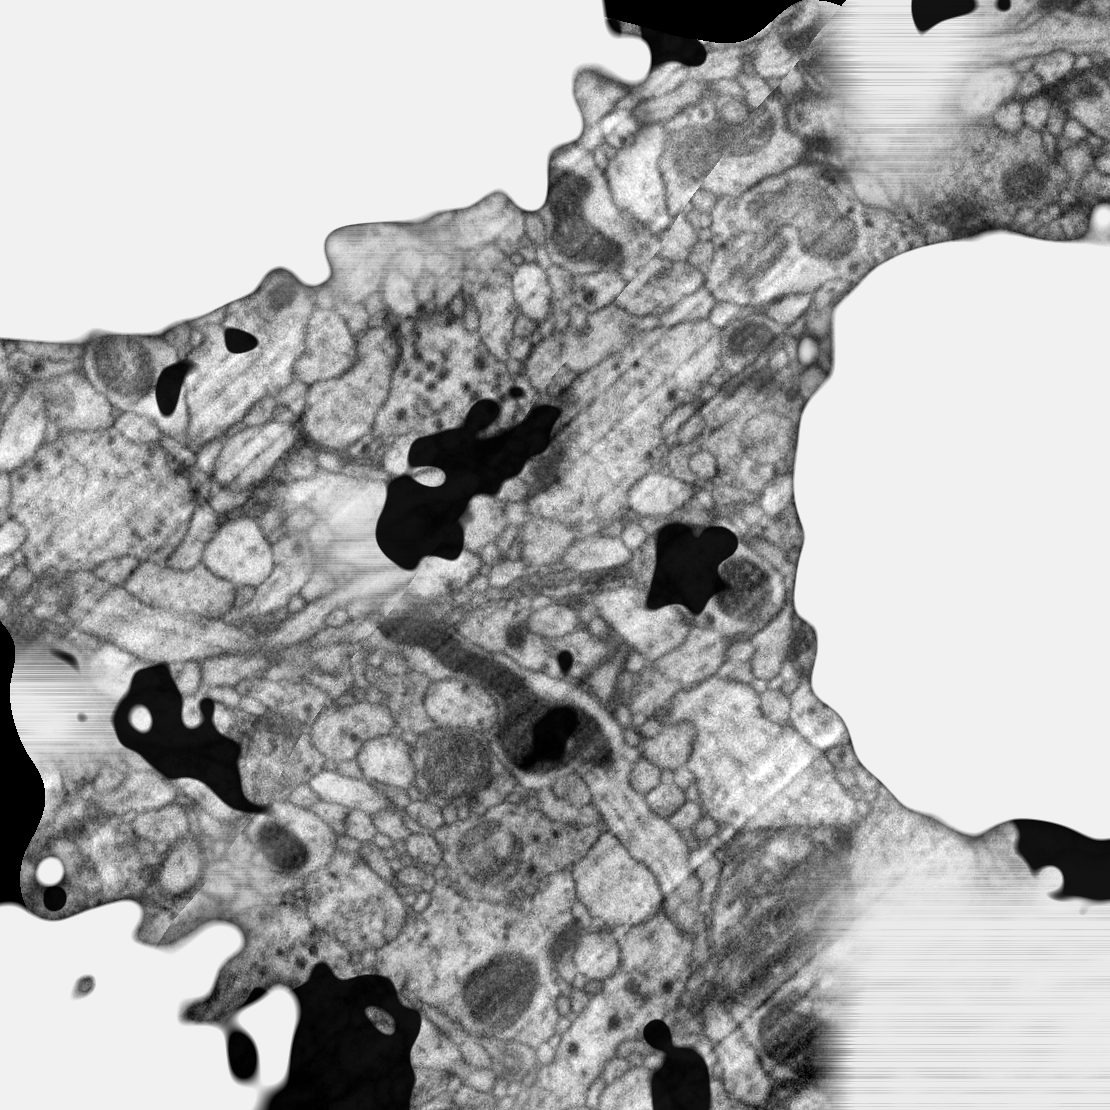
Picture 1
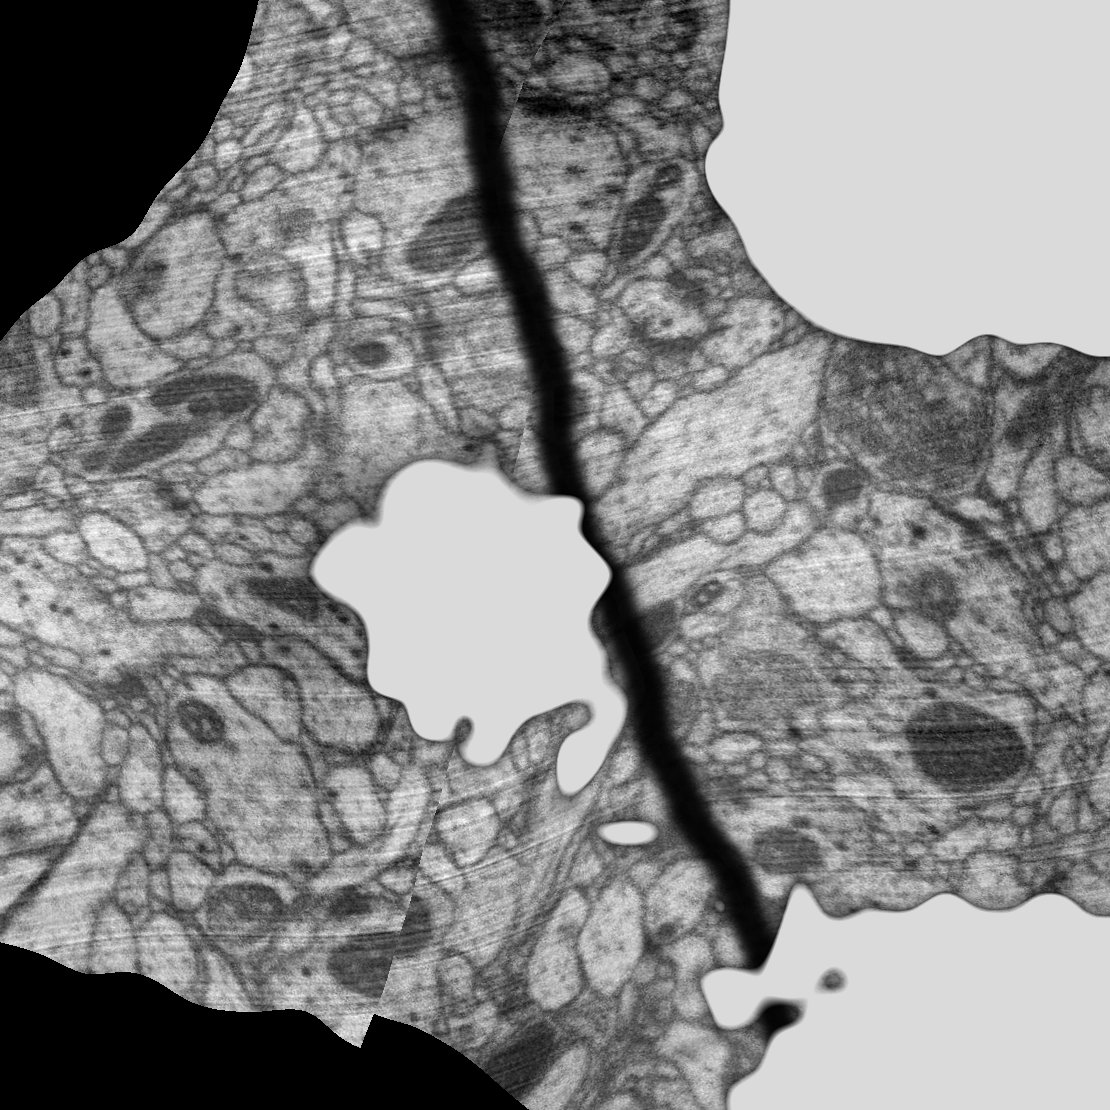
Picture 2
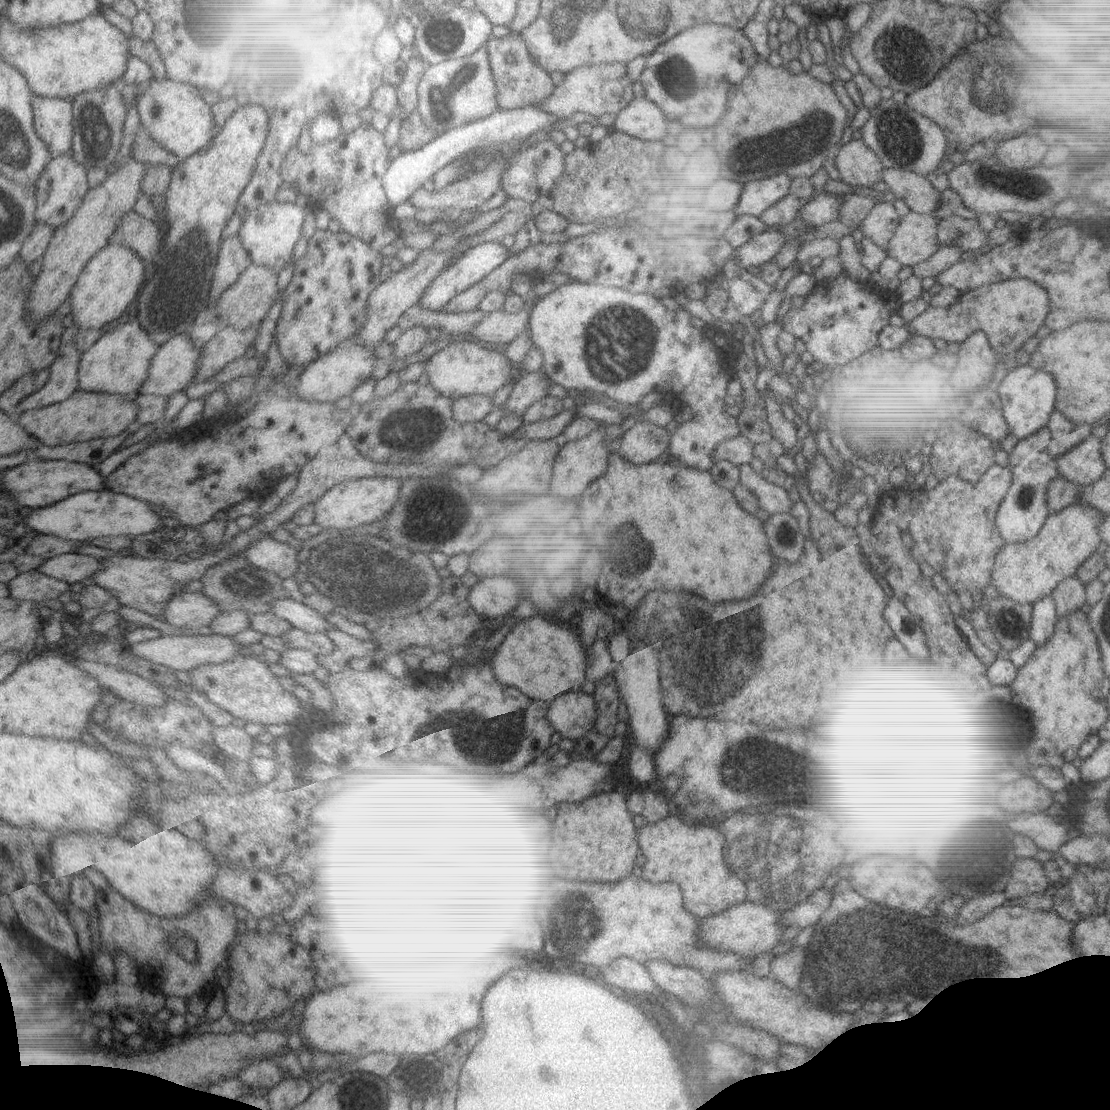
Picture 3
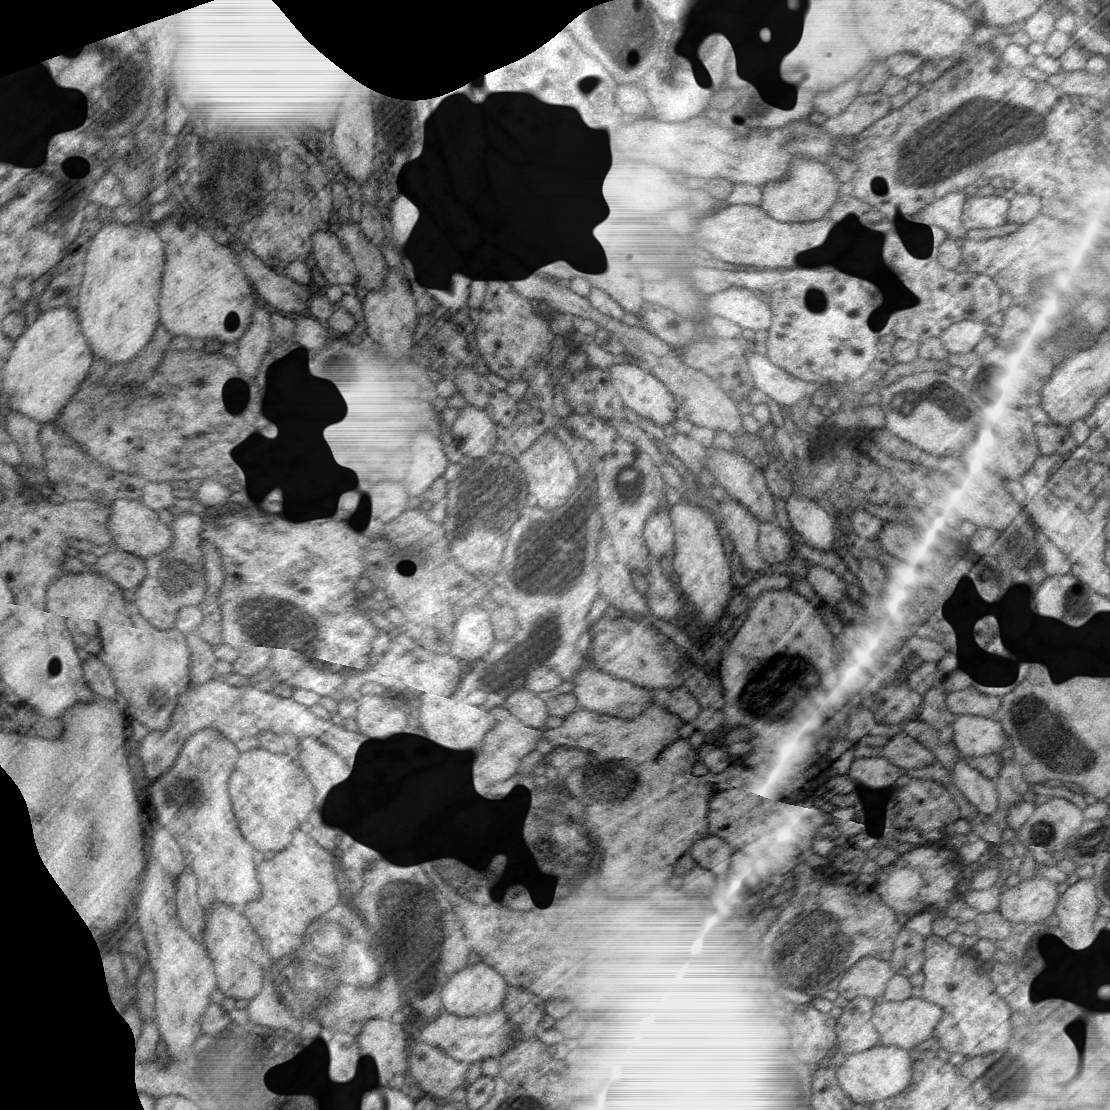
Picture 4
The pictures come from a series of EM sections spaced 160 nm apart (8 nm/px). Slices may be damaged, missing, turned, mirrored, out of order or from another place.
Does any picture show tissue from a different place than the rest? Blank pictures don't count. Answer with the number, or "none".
none

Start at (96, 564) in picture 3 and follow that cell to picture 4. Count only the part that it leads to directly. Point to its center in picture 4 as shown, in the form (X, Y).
(367, 258)

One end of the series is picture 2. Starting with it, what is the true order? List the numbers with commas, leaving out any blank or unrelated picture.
2, 1, 4, 3

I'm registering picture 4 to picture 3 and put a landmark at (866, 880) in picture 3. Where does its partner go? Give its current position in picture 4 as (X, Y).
(336, 1063)

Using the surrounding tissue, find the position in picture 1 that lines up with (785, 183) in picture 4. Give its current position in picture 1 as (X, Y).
(288, 353)

